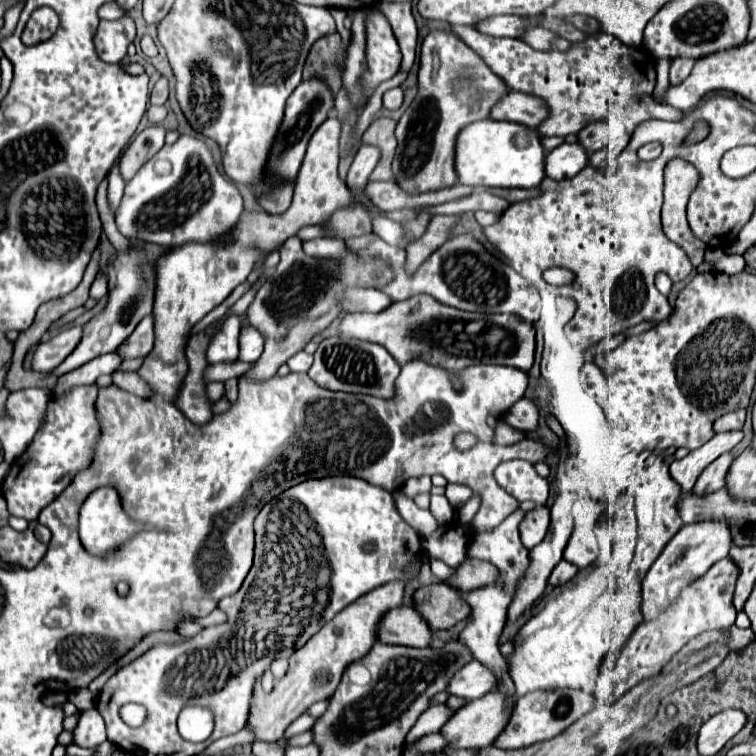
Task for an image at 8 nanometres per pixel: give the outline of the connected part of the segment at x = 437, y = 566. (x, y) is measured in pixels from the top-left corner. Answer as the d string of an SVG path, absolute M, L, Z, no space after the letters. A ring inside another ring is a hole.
M431 560L431 572L439 578L439 580L449 580L449 576L453 576L453 568L451 566L447 566L445 562L441 562L441 560Z

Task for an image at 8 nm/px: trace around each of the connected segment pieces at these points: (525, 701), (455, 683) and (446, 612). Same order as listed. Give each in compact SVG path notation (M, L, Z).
M561 690L561 692L531 692L517 700L511 720L505 726L505 730L497 736L495 746L505 750L517 750L527 748L537 742L545 742L561 734L567 726L571 726L575 720L579 720L583 714L593 710L595 700L591 694L581 690Z
M471 660L461 670L455 672L455 676L449 680L445 692L449 696L459 696L469 702L469 700L485 696L493 688L495 688L495 676L483 664Z
M431 584L417 590L415 608L423 614L433 630L447 630L453 628L457 622L463 622L471 616L469 604L449 584Z

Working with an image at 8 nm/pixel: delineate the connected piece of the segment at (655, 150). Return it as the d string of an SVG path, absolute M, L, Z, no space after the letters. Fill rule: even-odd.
M653 142L653 144L645 144L639 148L639 158L641 160L655 160L659 154L661 154L661 144L659 142Z

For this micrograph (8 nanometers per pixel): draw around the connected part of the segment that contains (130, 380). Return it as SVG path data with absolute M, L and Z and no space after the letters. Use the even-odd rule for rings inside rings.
M115 372L113 374L113 384L119 386L121 390L127 390L143 400L153 398L153 390L147 382L143 382L143 378L137 372Z

